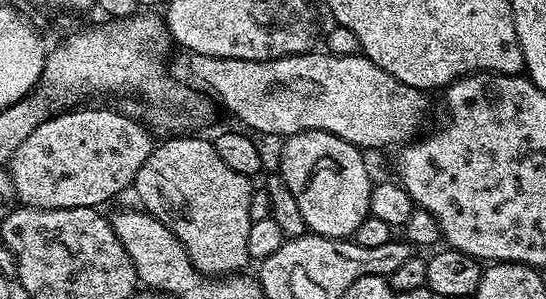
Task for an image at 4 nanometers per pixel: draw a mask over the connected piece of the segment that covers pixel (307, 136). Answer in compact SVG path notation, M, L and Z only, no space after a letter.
M313 129L294 133L282 145L280 176L300 206L300 215L311 233L325 237L353 238L355 231L370 216L370 169L363 150L328 131Z

